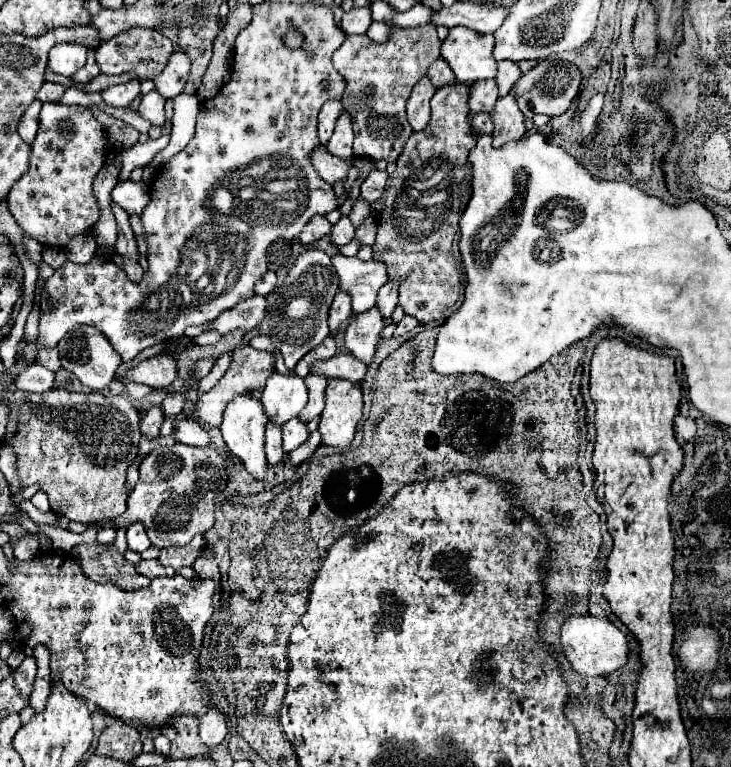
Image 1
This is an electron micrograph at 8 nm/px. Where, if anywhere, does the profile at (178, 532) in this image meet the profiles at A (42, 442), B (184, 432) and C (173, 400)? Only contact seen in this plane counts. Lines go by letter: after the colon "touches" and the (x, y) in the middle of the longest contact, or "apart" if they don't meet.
A: touches (117, 515)
B: touches (191, 445)
C: apart

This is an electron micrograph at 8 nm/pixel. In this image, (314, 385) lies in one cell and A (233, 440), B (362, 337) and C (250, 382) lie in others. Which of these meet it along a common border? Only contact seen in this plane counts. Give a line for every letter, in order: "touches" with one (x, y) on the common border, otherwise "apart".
A: apart
B: apart
C: apart

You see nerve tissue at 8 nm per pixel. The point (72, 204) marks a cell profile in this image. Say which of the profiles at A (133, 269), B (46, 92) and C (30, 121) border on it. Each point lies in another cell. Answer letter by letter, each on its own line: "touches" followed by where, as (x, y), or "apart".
A: apart
B: touches (49, 101)
C: touches (37, 125)

